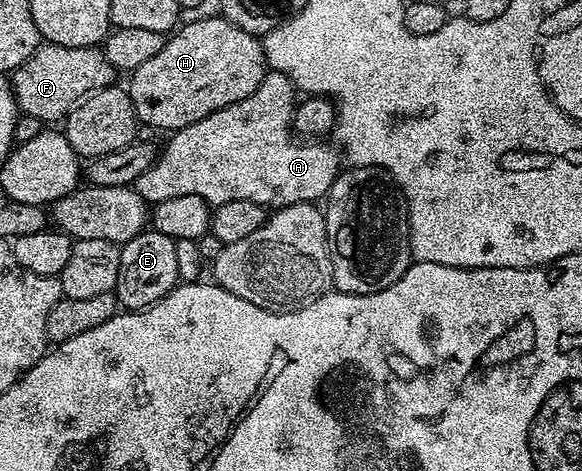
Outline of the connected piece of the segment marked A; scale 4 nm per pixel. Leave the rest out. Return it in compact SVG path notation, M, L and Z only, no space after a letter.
M267 70L264 81L256 85L256 93L248 93L244 101L236 101L216 113L208 113L200 121L173 132L170 139L158 152L158 159L132 186L141 199L153 205L168 201L168 197L195 195L205 203L217 205L228 201L256 201L267 209L277 209L297 203L317 204L329 195L330 187L336 181L340 170L340 151L326 141L303 141L292 130L296 88L284 73Z

